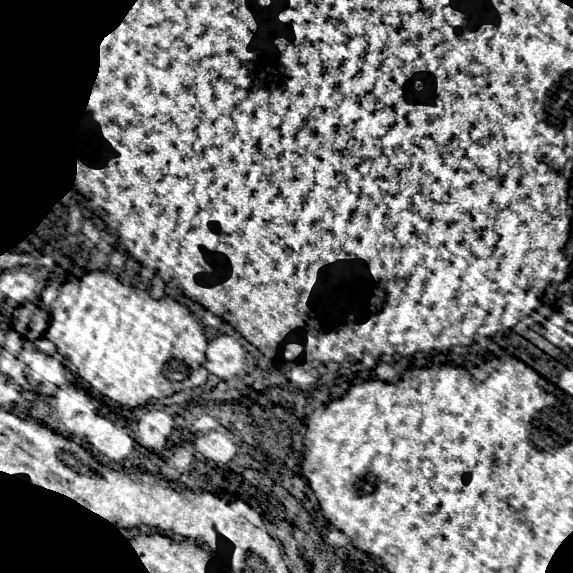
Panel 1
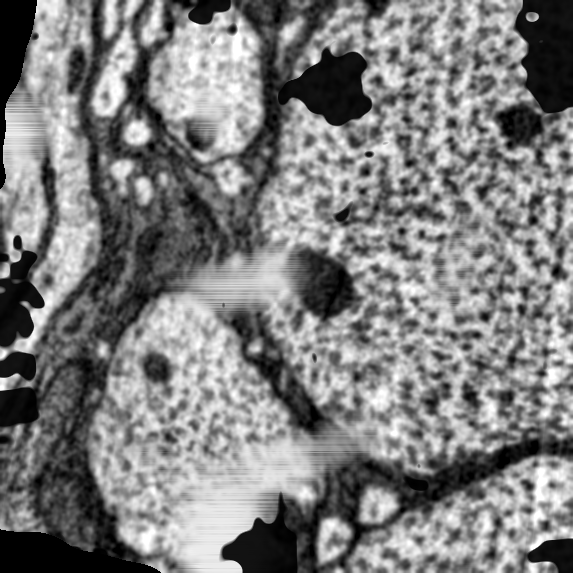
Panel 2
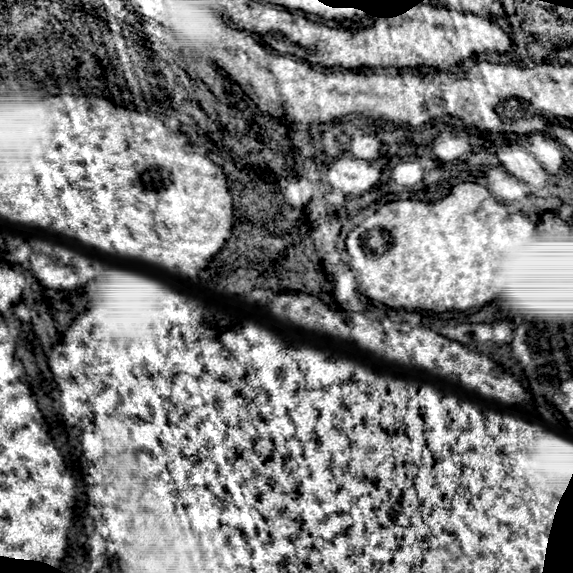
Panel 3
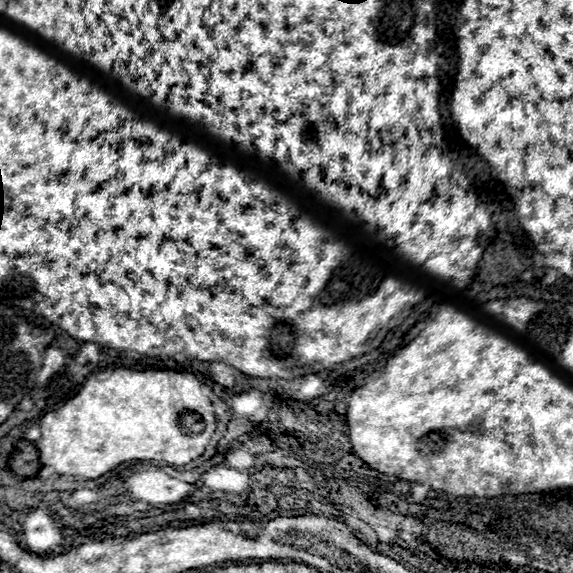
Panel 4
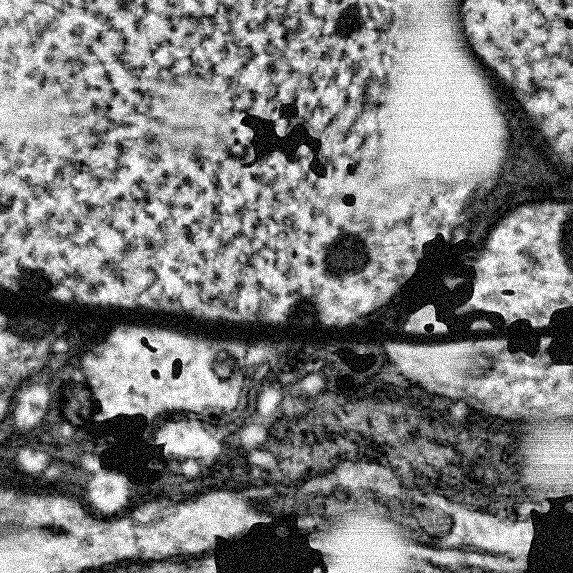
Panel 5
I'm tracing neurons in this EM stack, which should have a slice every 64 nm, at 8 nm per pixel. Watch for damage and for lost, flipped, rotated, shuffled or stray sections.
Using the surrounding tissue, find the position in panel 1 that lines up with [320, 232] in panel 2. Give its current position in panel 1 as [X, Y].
[295, 294]

